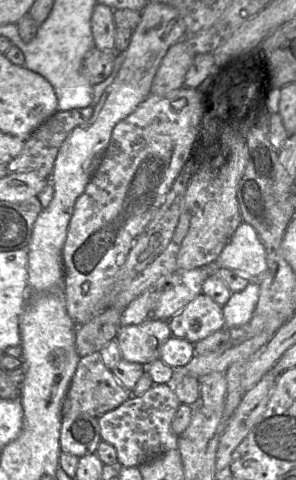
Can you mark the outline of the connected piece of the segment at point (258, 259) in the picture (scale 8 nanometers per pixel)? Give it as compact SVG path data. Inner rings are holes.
M242 222L215 261L217 268L241 271L258 280L267 269L266 252L256 230Z

